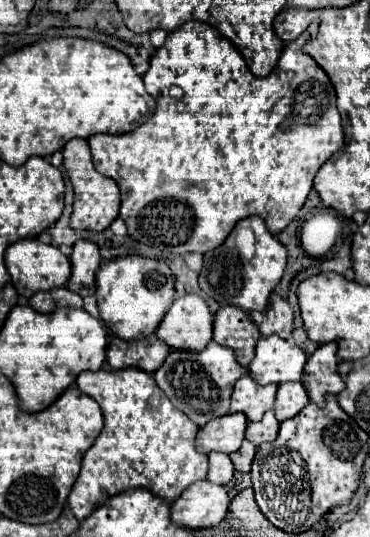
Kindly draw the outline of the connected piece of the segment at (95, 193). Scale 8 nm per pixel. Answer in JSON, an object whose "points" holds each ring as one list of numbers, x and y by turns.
{"points":[[70,139,70,143,64,145,62,153,64,153,64,167,74,185,74,211,70,217,70,225,74,229,92,229,92,231,102,231,110,227,110,223,118,217,120,209,120,189,116,181,94,169,86,139]]}

